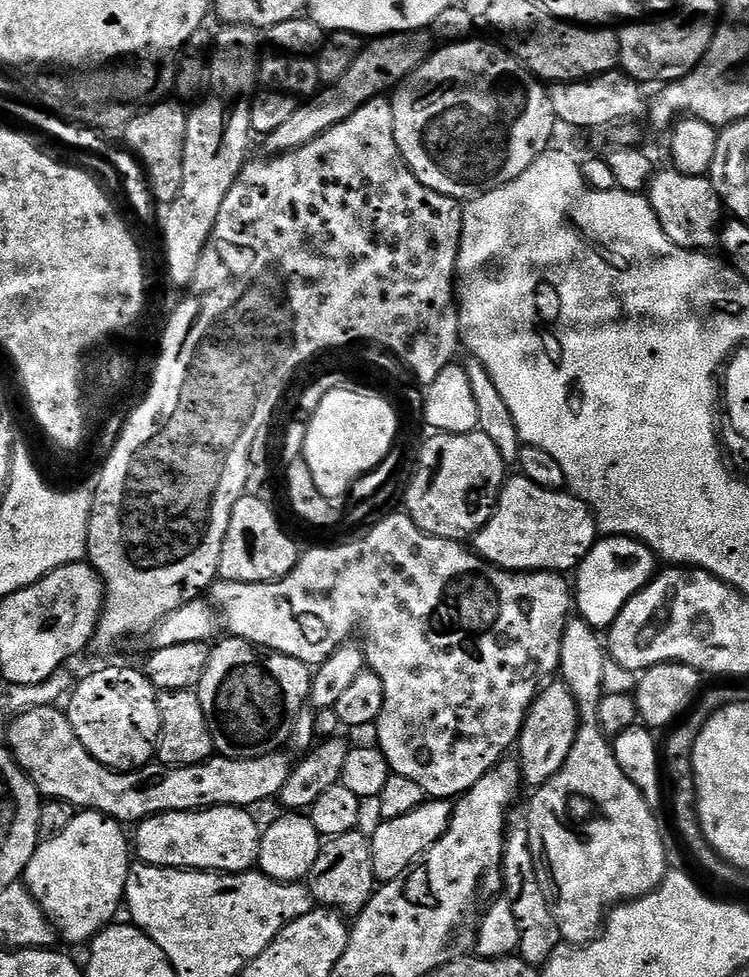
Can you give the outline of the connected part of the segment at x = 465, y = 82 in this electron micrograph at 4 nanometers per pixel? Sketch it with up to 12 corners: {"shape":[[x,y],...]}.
{"shape":[[499,43],[433,51],[390,96],[406,166],[451,200],[526,174],[548,88]]}

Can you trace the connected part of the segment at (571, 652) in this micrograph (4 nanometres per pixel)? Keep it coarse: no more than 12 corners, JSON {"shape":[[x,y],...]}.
{"shape":[[569,619],[580,726],[526,811],[565,944],[670,871],[657,813],[600,729],[601,633]]}

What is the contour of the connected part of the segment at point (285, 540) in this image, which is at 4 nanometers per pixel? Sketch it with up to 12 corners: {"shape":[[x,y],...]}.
{"shape":[[245,494],[230,514],[219,579],[269,584],[302,552],[272,504]]}

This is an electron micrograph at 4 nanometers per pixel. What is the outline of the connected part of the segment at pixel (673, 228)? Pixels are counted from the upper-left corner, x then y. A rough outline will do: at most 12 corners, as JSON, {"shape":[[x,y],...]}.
{"shape":[[657,171],[646,189],[666,238],[715,249],[726,209],[707,176]]}

